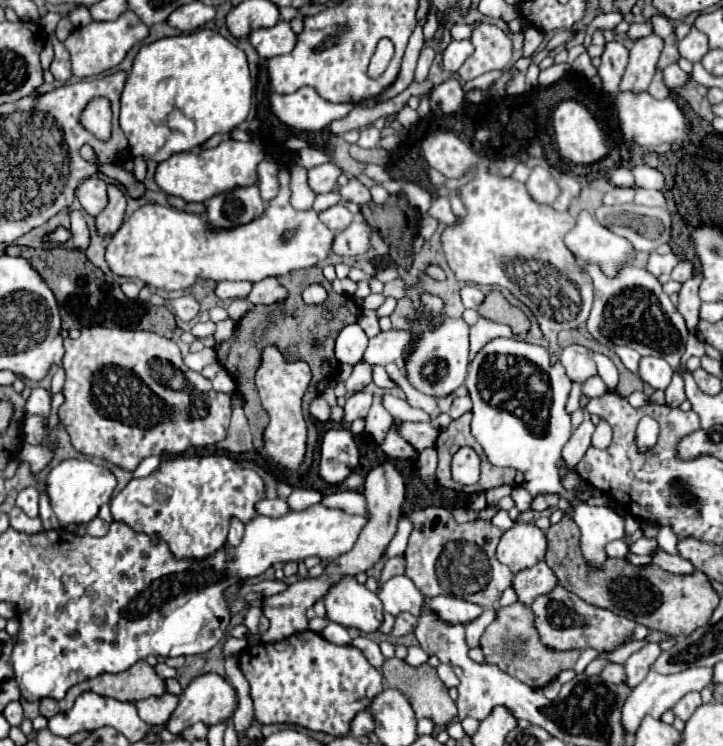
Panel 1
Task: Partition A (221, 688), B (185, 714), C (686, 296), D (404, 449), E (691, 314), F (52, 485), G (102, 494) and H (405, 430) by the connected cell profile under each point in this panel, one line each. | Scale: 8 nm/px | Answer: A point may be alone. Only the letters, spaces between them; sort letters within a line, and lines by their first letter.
A B
C E
D
F G
H

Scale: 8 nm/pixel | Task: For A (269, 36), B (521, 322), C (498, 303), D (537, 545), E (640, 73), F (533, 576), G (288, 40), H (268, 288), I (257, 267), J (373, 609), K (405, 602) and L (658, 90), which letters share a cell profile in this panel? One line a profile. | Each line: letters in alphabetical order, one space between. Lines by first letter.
A G
B C
D
E
F
H
I
J
K
L

